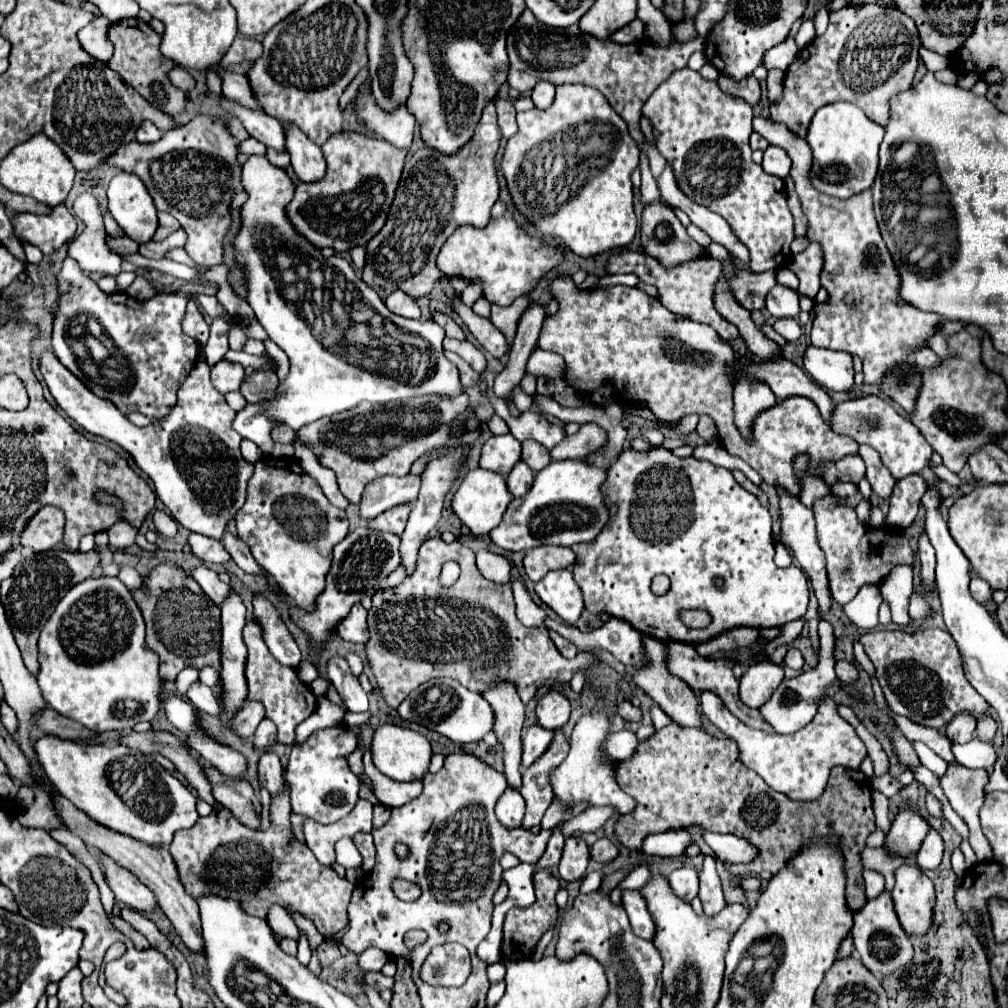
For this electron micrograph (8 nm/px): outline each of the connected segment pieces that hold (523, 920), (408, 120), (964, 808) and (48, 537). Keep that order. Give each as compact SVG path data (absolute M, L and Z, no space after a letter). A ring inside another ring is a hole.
M541 870L535 874L533 878L535 884L535 904L529 908L513 908L507 918L505 918L505 928L503 928L503 958L509 960L521 960L521 958L529 958L535 944L541 940L541 936L555 924L557 920L557 904L555 904L555 894L559 890L559 880L549 872L549 870Z
M365 82L355 97L356 115L369 130L375 130L383 140L407 152L413 140L415 118L407 112L405 106L387 114L373 100L369 84Z
M949 766L947 774L941 778L941 788L953 810L969 826L969 842L977 854L977 862L993 860L991 846L979 826L979 808L985 800L983 788L987 782L989 774L985 770L971 770L965 766Z
M45 506L33 520L27 524L21 534L21 544L33 548L35 552L45 552L61 544L65 530L65 516L59 508Z

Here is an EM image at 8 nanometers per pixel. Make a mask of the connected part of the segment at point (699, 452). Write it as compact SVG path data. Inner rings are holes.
M713 440L705 446L695 446L693 448L693 458L697 460L709 460L711 464L717 464L717 466L723 466L727 470L741 470L749 480L753 480L757 486L763 482L761 476L757 476L757 472L753 472L753 468L749 468L741 458L735 458L735 456L729 456L723 448L723 444L719 440Z

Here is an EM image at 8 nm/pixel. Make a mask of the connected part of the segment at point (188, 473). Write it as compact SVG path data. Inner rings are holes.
M45 350L39 354L39 370L55 402L71 420L75 420L85 432L103 436L133 456L135 464L153 480L157 496L179 524L191 532L221 540L227 522L235 518L245 502L245 488L253 474L253 464L241 460L241 438L229 428L235 412L225 402L225 396L213 388L205 360L199 360L179 386L177 402L169 416L163 420L151 420L147 428L131 424L113 402L95 396L57 360L53 352Z

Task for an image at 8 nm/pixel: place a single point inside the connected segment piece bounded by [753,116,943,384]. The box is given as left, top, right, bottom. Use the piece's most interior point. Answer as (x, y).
(879, 327)

